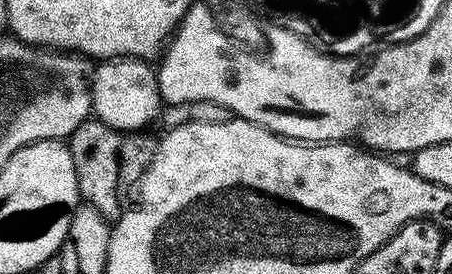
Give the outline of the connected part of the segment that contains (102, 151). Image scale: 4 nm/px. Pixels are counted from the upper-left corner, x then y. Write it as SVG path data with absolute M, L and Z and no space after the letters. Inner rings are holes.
M94 116L88 117L69 139L80 199L86 205L97 208L103 218L118 219L125 209L123 193L138 183L140 174L146 170L149 159L154 155L156 145L156 139L151 139L147 132L115 130Z

